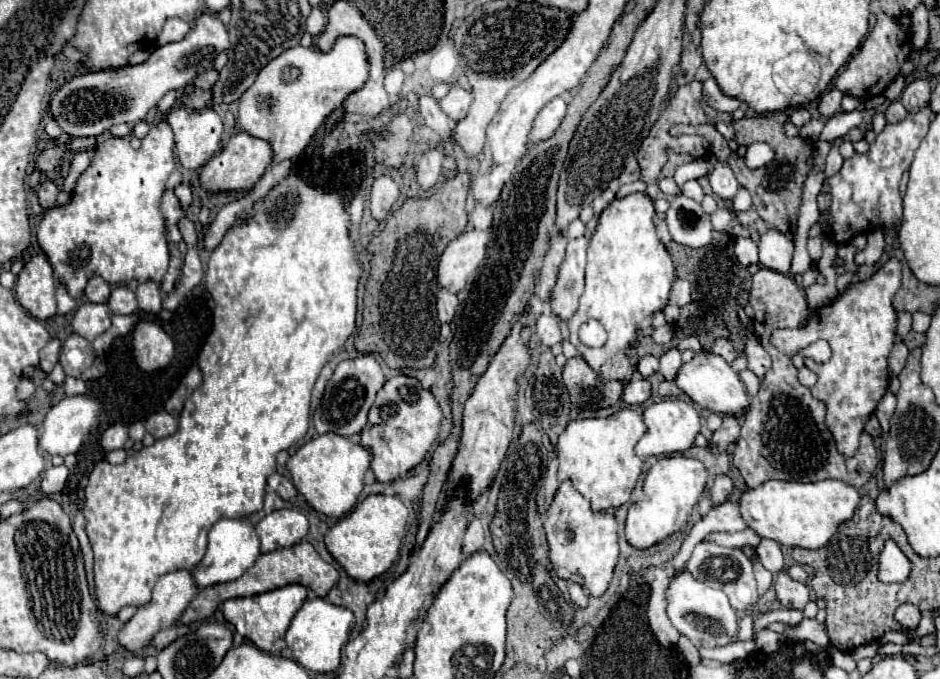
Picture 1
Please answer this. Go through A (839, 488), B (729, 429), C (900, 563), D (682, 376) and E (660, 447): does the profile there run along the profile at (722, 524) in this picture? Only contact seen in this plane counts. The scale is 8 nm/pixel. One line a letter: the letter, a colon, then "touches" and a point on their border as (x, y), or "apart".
A: touches (741, 513)
B: apart
C: apart
D: apart
E: apart

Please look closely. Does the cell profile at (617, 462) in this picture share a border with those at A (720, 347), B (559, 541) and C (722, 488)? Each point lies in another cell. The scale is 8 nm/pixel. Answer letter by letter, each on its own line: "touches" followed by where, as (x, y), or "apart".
A: apart
B: touches (584, 496)
C: apart

